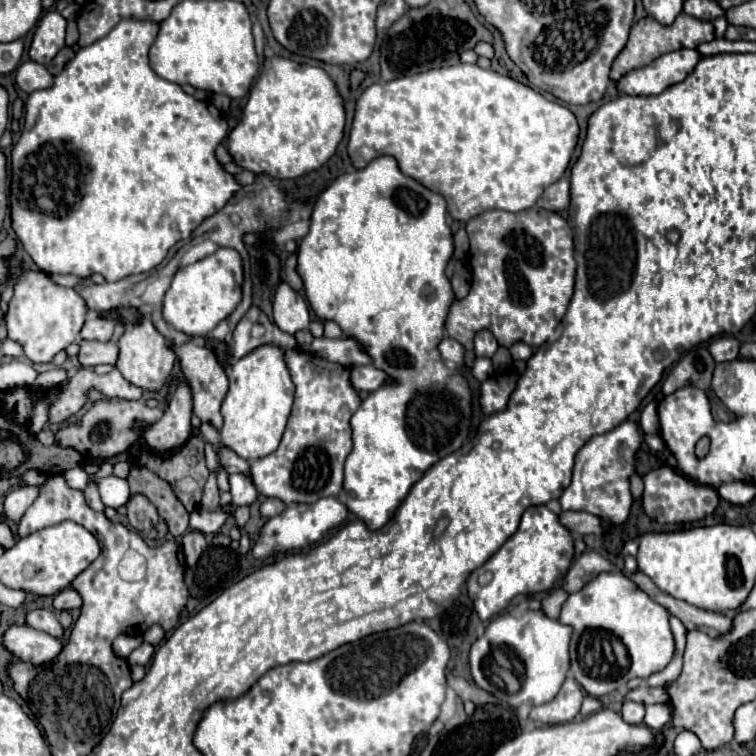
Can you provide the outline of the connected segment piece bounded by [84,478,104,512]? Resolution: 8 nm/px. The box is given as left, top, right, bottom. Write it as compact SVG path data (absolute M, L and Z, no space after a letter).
M90 478L90 482L88 482L88 488L84 490L84 494L86 494L86 504L88 504L92 510L96 510L96 512L102 512L102 510L104 510L104 504L102 504L102 500L100 500L100 496L98 496L98 490L96 490L92 478Z

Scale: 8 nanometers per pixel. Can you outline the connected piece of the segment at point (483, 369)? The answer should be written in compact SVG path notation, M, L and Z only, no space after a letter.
M476 358L474 360L474 366L472 366L472 374L482 382L482 380L486 380L486 378L490 377L494 374L494 368L492 365L492 360L490 358Z

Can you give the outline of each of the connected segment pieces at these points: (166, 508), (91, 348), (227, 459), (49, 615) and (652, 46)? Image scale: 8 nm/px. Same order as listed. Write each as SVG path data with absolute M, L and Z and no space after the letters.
M132 466L128 474L128 482L130 482L130 496L136 496L136 494L146 496L158 508L160 518L166 520L172 536L182 536L188 530L186 508L174 496L174 492L164 480L160 480L154 472L142 466Z
M80 340L80 354L78 360L84 368L94 368L96 364L110 364L114 366L118 360L118 346L114 342L88 342Z
M220 442L220 448L218 448L218 460L228 474L234 474L234 472L248 474L248 462L242 460L236 452L230 452L230 448L226 448L222 442Z
M32 610L32 612L28 612L26 624L36 628L36 630L42 630L42 632L54 636L54 638L62 638L62 634L64 634L64 628L60 626L54 612L50 612L50 610Z
M680 14L672 26L662 26L658 24L654 18L646 16L642 20L638 20L632 30L630 30L630 38L628 38L628 44L624 46L624 50L616 56L614 60L614 66L612 66L612 72L610 72L610 78L616 82L620 80L626 72L634 70L634 68L642 68L642 66L648 66L652 60L656 60L658 56L662 54L668 54L668 52L674 52L674 50L680 50L680 48L696 48L700 46L702 42L710 42L714 40L714 26L712 22L700 22L698 18L694 16L688 16L688 14Z

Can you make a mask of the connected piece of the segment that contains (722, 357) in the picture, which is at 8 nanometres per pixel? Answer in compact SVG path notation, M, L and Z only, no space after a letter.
M722 336L722 338L716 338L708 346L708 350L716 362L730 362L730 360L738 358L740 342L734 336Z

